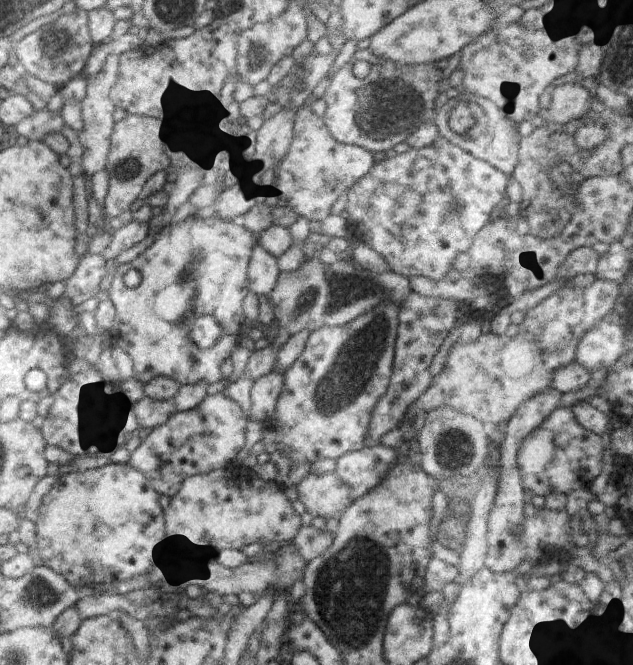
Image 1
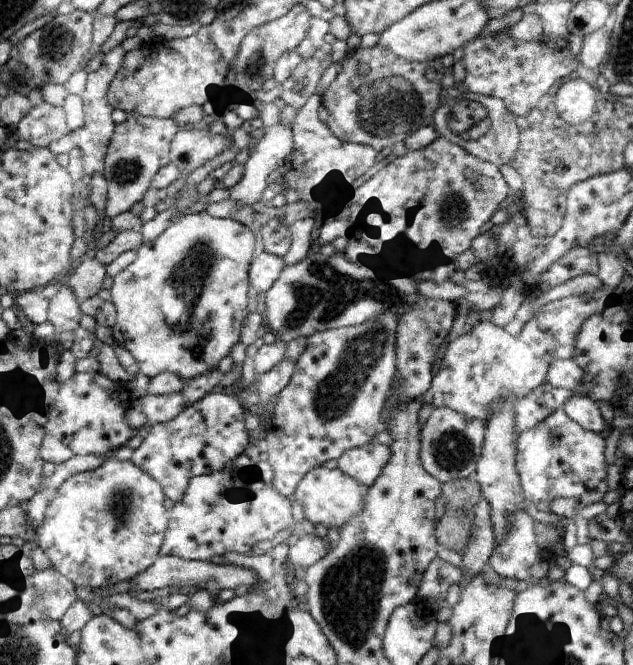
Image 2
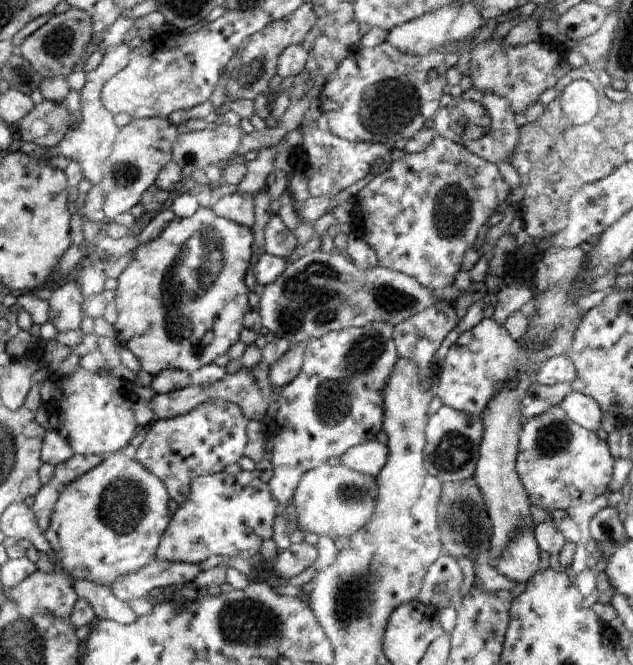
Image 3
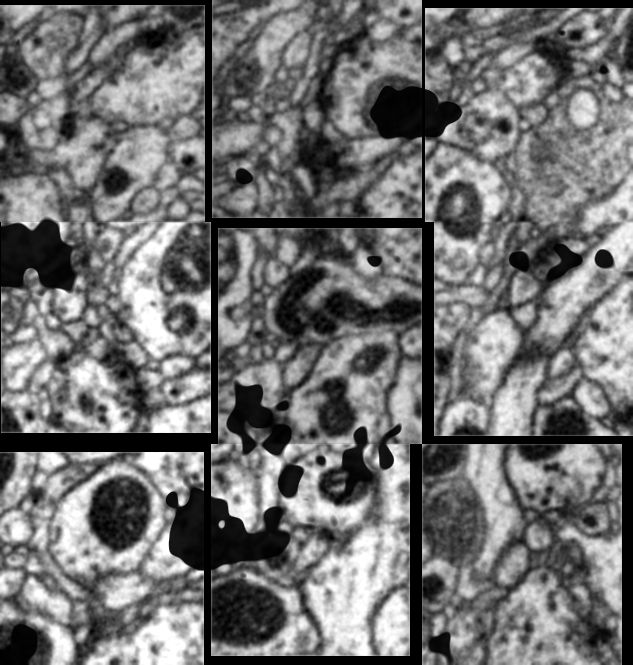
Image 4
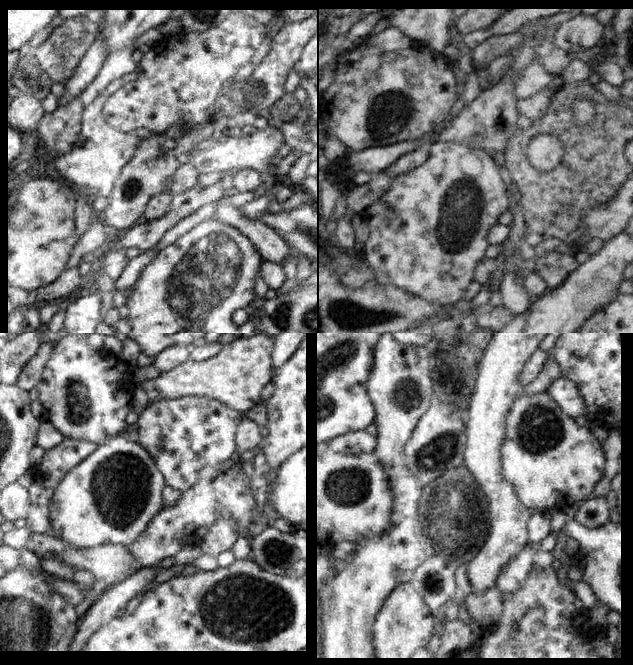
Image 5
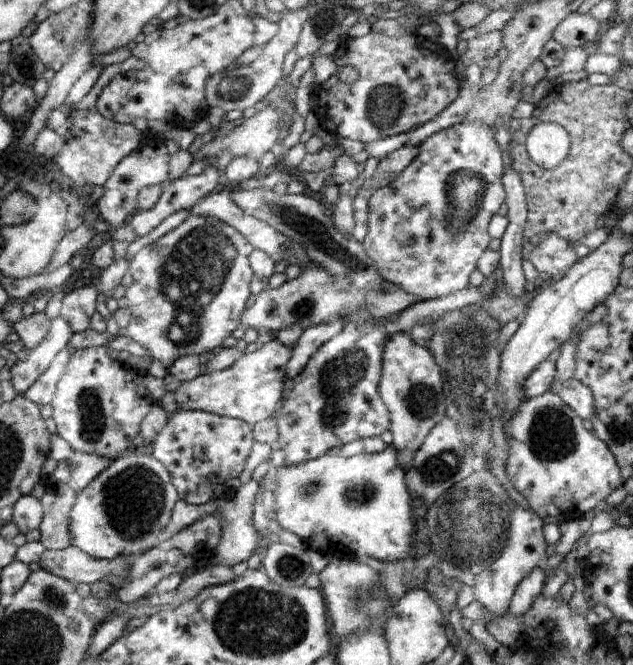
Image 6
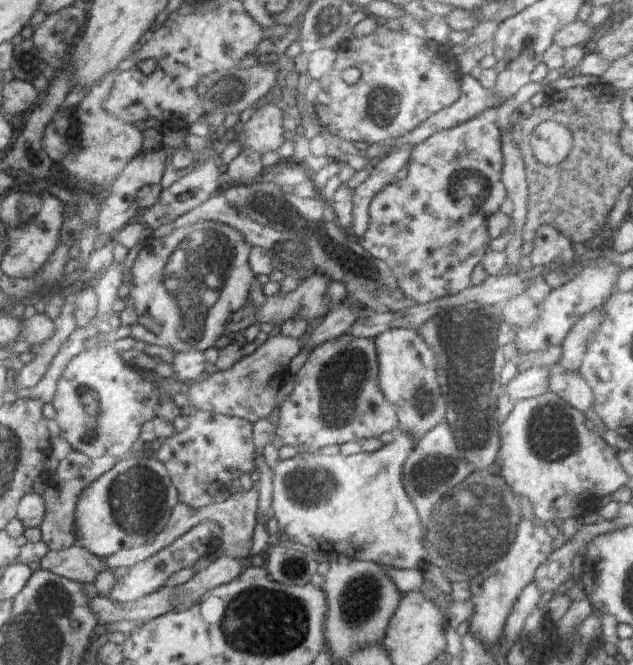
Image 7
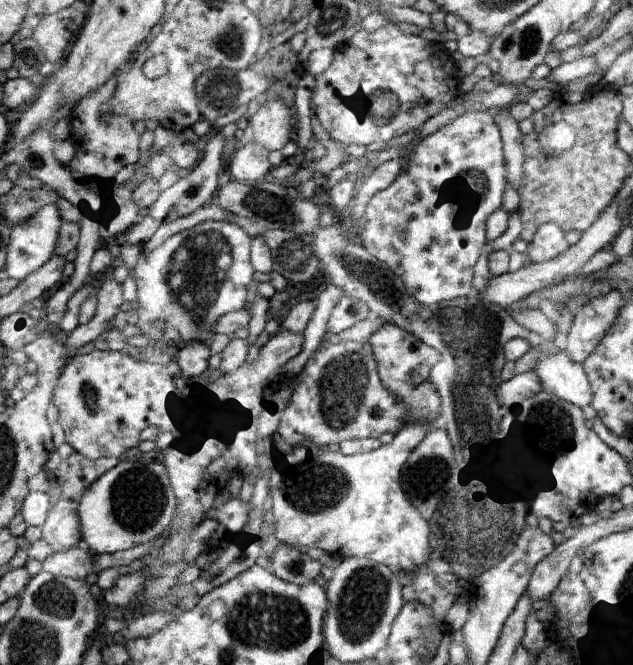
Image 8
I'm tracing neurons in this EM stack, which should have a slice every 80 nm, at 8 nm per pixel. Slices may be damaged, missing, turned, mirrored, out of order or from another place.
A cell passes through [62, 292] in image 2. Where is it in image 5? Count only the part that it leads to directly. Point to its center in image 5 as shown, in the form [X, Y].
[84, 316]

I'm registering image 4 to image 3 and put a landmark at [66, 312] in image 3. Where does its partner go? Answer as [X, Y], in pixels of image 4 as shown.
[67, 301]

